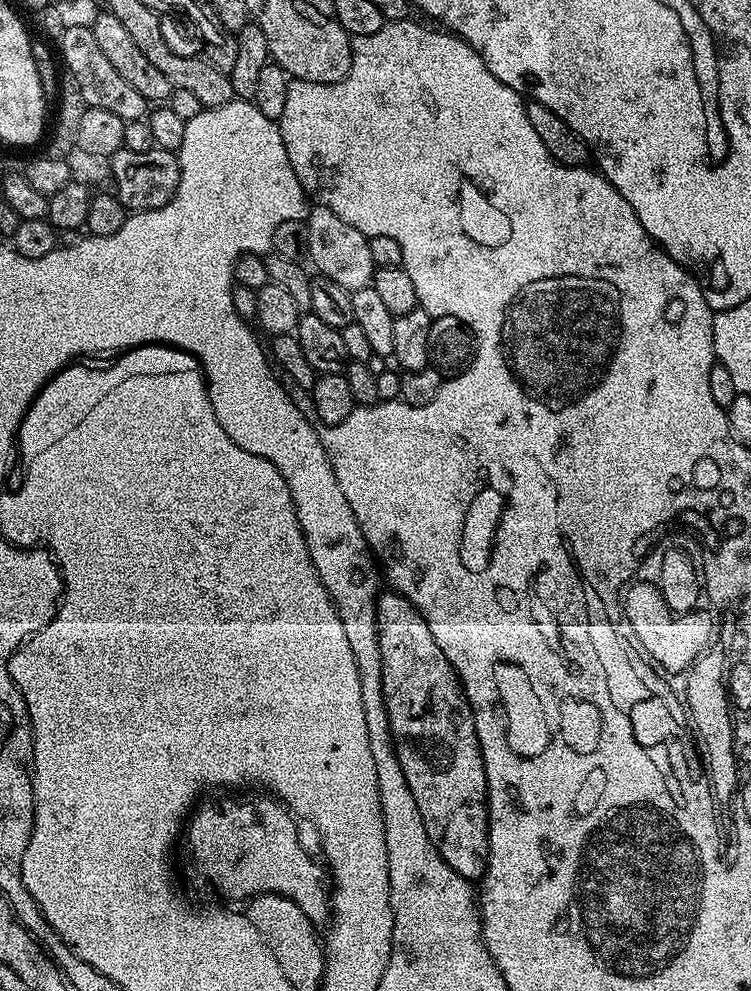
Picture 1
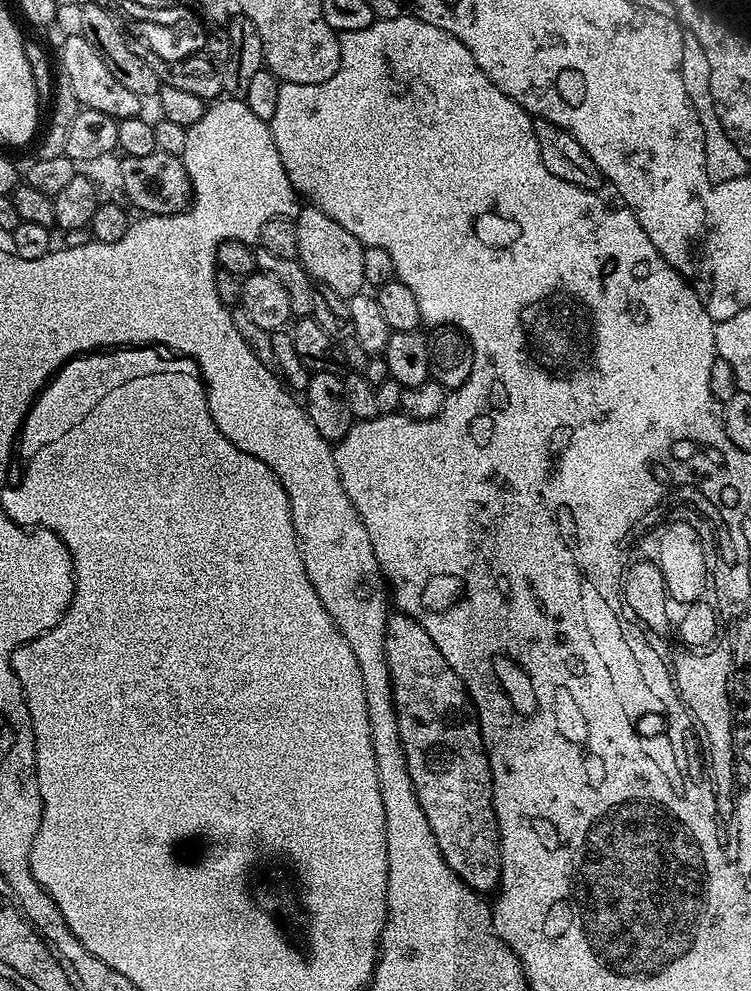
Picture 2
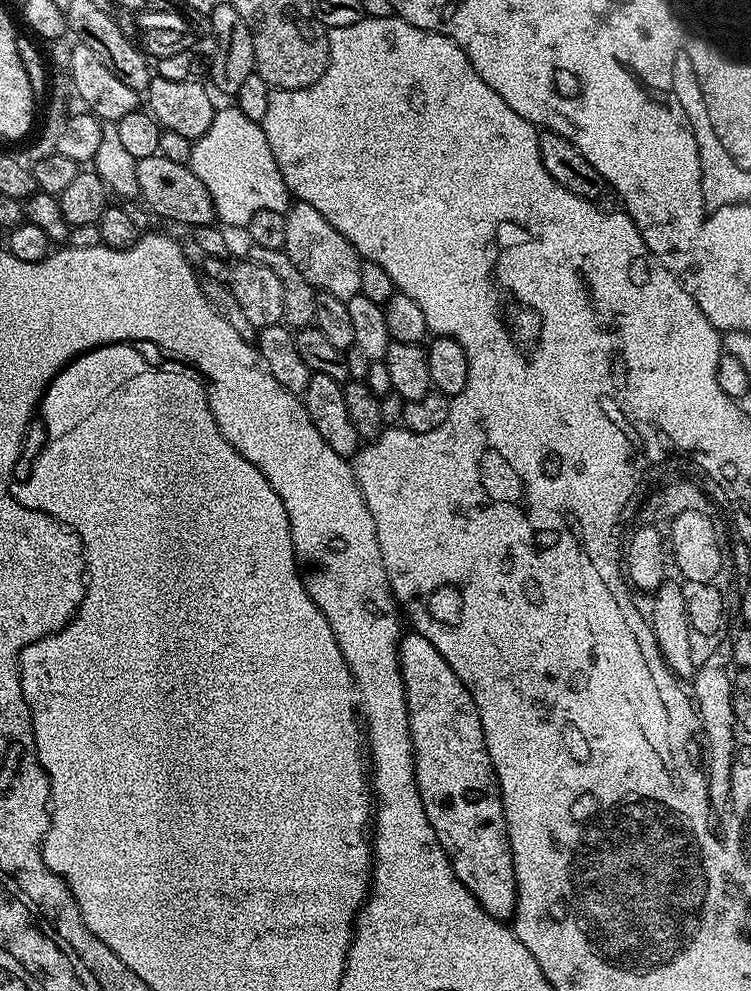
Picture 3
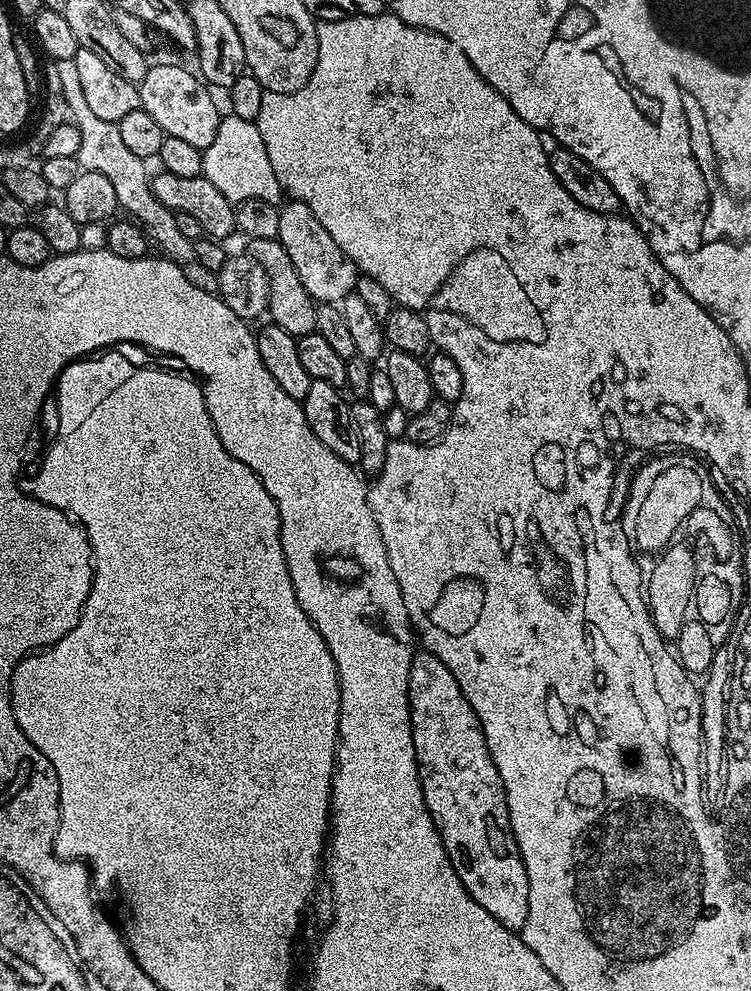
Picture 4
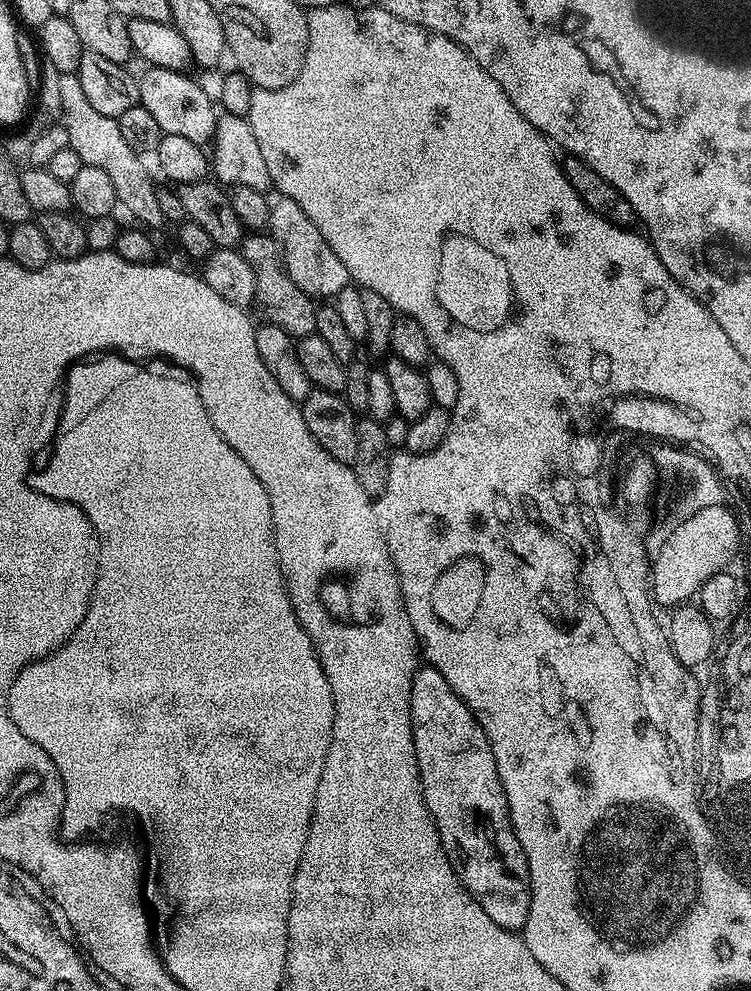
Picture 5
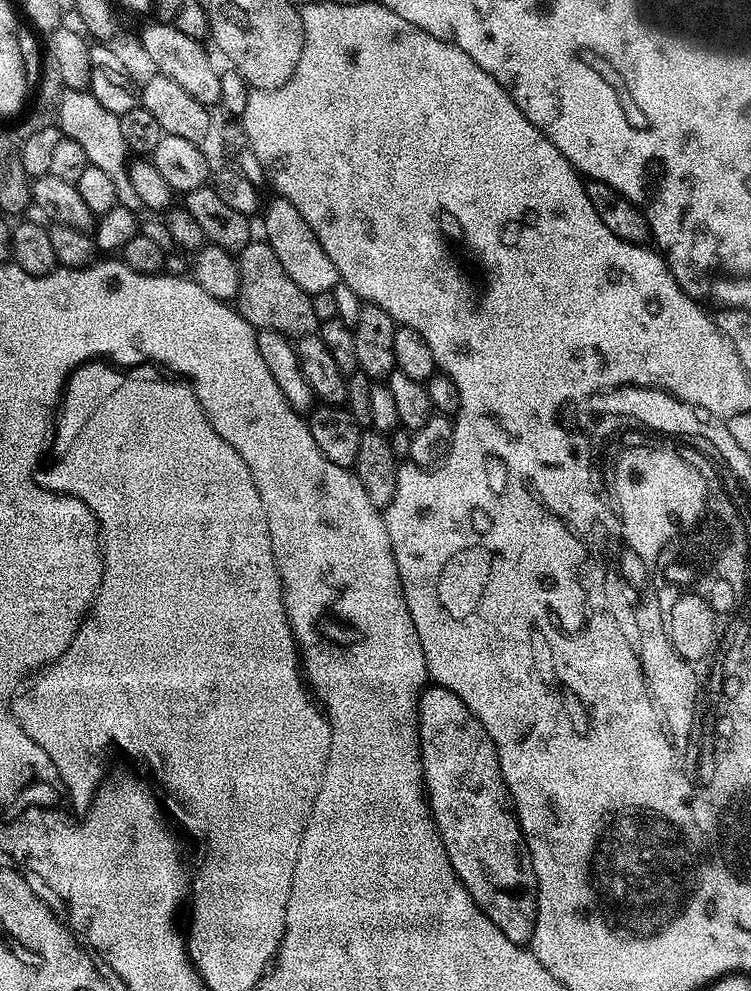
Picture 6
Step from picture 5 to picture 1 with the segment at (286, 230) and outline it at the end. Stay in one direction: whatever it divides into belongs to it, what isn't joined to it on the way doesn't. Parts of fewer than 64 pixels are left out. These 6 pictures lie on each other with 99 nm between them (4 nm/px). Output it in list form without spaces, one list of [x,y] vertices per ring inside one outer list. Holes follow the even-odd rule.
[[[313,207],[306,217],[308,226],[308,251],[307,259],[312,259],[315,271],[321,276],[330,278],[330,282],[338,282],[342,290],[354,293],[369,287],[372,283],[372,274],[377,266],[374,258],[370,258],[368,237],[363,236],[350,222],[342,222],[334,210]]]

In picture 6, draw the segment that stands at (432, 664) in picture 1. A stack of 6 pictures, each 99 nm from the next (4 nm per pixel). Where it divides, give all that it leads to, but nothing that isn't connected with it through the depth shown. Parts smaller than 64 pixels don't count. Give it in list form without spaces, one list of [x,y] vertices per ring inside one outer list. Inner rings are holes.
[[[439,686],[425,687],[424,693],[416,701],[416,709],[418,710],[418,722],[420,723],[420,757],[422,758],[428,806],[432,810],[432,817],[436,820],[436,829],[440,832],[442,842],[446,846],[446,854],[454,866],[456,876],[466,886],[470,898],[474,898],[474,902],[488,915],[490,922],[494,922],[494,926],[498,926],[498,930],[502,930],[502,934],[506,934],[506,938],[510,938],[510,942],[521,946],[527,945],[532,939],[534,926],[536,925],[536,875],[534,874],[534,866],[528,853],[528,847],[524,841],[524,835],[520,829],[520,822],[516,819],[515,811],[510,807],[508,787],[502,778],[502,770],[500,769],[494,742],[490,738],[490,734],[486,734],[482,722],[478,722],[478,718],[474,718],[474,714],[470,714],[466,702],[462,702],[462,698],[458,698],[458,694],[454,694],[450,690]]]

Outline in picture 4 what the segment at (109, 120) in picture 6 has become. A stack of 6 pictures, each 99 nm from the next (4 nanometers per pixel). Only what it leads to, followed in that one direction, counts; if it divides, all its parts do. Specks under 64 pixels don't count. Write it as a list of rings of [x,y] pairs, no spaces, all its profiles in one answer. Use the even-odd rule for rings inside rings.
[[[60,59],[53,61],[57,67],[57,75],[61,80],[62,94],[65,95],[69,117],[72,123],[78,126],[81,135],[81,145],[77,160],[83,171],[100,173],[105,175],[114,187],[118,197],[120,208],[129,217],[136,220],[144,228],[148,235],[149,243],[165,259],[168,259],[181,270],[182,274],[189,279],[192,286],[208,293],[217,293],[218,274],[202,265],[198,254],[194,251],[194,242],[184,234],[173,209],[162,206],[153,194],[151,187],[151,175],[148,172],[147,161],[131,154],[127,145],[123,144],[122,134],[119,133],[116,124],[105,122],[102,118],[91,112],[90,106],[83,97],[82,82],[79,81],[79,71],[76,60]],[[157,248],[157,249],[156,249]]]

